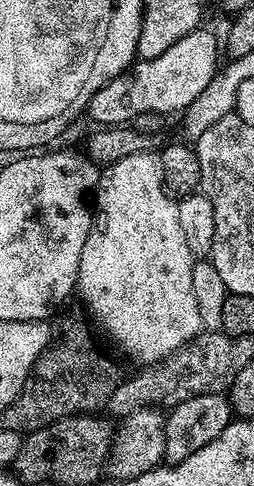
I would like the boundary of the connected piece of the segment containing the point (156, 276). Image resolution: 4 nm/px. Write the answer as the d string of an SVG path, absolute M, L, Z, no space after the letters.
M155 151L135 152L118 162L107 165L101 171L100 182L94 189L94 215L92 229L86 238L86 246L82 246L82 262L78 266L76 287L78 296L84 299L86 307L92 311L92 316L112 335L112 340L132 360L137 360L137 365L147 366L156 364L164 356L168 356L182 345L188 344L199 337L202 329L198 318L198 302L194 302L194 270L192 269L194 257L190 254L190 246L186 246L186 238L182 235L182 226L178 222L177 201L173 199L167 188L164 187L162 166L159 155Z

